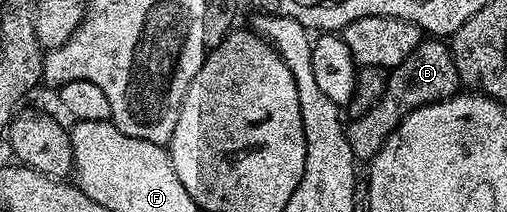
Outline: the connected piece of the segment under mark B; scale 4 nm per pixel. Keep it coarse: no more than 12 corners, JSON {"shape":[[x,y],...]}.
{"shape":[[421,40],[381,99],[347,123],[370,160],[406,115],[461,86],[451,45]]}

